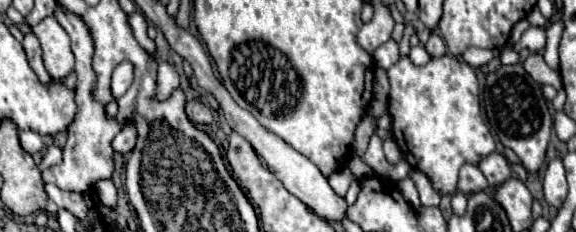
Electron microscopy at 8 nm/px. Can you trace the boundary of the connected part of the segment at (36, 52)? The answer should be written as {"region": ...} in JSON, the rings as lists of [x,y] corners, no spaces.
{"region":[[[27,32],[27,34],[25,34],[23,48],[25,48],[25,54],[27,54],[29,66],[33,68],[33,72],[35,72],[35,74],[37,74],[37,78],[41,80],[41,84],[49,86],[53,80],[51,80],[51,76],[47,74],[47,70],[43,68],[43,60],[41,60],[41,46],[39,46],[39,40],[35,38],[35,34],[33,34],[33,32]]]}

